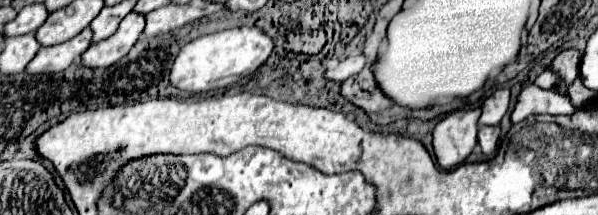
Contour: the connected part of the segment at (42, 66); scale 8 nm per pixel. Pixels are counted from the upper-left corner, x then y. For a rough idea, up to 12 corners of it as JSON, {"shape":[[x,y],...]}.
{"shape":[[91,28],[59,46],[41,48],[27,64],[35,74],[69,68],[91,46]]}

